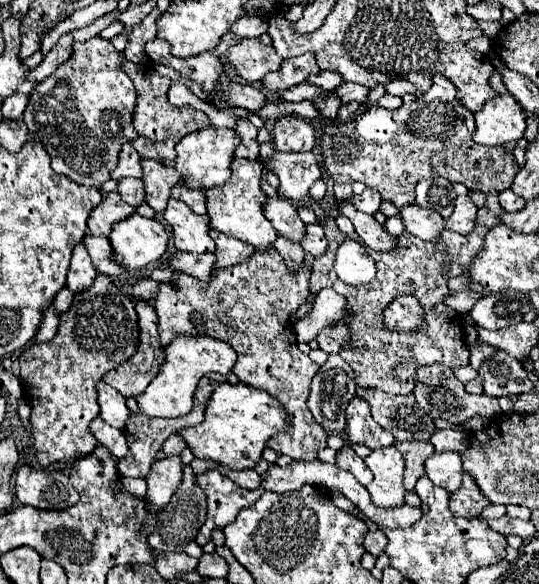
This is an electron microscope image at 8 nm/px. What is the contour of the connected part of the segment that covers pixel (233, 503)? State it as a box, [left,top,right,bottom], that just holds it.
[195,470,263,546]

